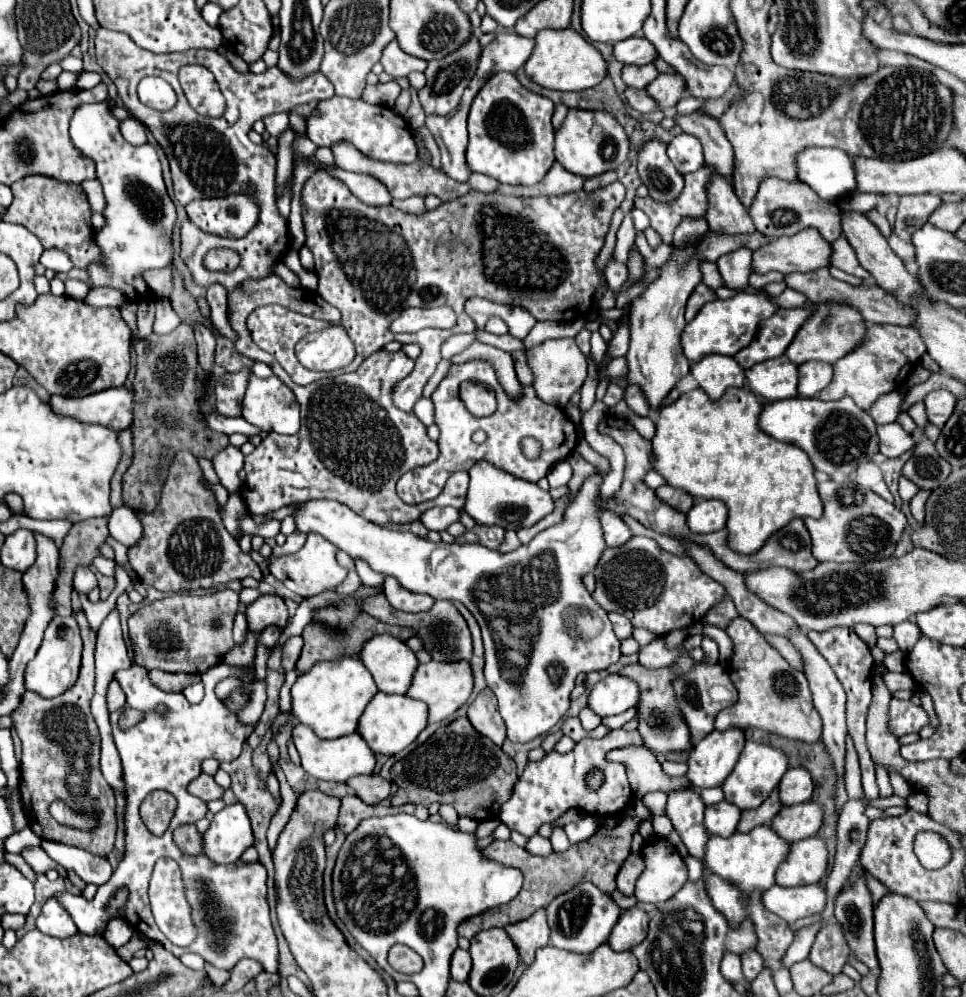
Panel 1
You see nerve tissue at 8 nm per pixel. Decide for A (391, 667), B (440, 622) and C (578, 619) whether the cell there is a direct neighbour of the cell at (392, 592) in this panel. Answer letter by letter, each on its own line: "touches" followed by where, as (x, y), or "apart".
A: apart
B: touches (404, 611)
C: touches (409, 590)

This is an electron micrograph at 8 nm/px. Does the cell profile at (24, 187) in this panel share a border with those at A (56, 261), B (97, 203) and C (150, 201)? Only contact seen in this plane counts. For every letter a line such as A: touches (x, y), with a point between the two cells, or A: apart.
A: touches (65, 253)
B: touches (86, 197)
C: touches (93, 238)

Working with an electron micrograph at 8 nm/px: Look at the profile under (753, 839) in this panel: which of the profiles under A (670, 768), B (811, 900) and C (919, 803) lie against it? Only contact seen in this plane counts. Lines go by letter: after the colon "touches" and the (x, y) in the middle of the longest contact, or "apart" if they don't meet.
A: apart
B: touches (767, 889)
C: apart

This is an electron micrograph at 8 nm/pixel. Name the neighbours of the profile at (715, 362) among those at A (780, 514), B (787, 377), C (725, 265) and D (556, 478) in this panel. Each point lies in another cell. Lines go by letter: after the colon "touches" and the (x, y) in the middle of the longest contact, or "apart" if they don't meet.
A: touches (722, 395)
B: touches (744, 377)
C: apart
D: apart

